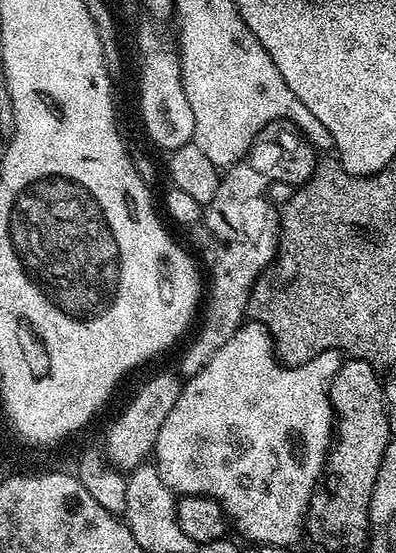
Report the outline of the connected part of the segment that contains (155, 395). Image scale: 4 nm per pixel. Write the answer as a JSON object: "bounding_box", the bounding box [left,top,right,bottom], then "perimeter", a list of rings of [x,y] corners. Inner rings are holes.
{"bounding_box":[103,373,182,471],"perimeter":[[[167,373],[157,375],[149,380],[128,403],[120,413],[115,423],[110,427],[105,439],[103,451],[106,459],[118,470],[130,471],[142,466],[156,450],[159,431],[166,420],[167,414],[171,413],[175,401],[182,389],[182,382],[178,376]]]}

